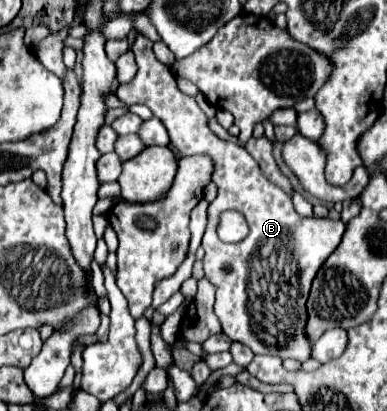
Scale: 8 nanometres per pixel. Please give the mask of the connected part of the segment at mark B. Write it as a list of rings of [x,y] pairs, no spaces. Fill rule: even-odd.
[[[137,33],[131,51],[139,65],[139,73],[129,85],[119,85],[115,95],[127,107],[137,103],[147,105],[155,117],[165,123],[171,145],[181,157],[209,155],[215,161],[213,181],[219,187],[219,195],[209,203],[209,223],[201,245],[205,247],[205,277],[217,287],[215,313],[223,325],[223,333],[253,349],[255,355],[277,355],[281,359],[293,357],[299,361],[309,359],[311,345],[305,335],[305,303],[309,287],[323,261],[341,243],[345,223],[329,217],[301,217],[293,209],[291,195],[271,183],[243,147],[211,133],[207,115],[199,109],[197,101],[179,91],[173,71],[153,55],[153,41],[143,33]],[[223,209],[237,209],[247,217],[251,229],[247,239],[239,243],[223,243],[217,237],[217,223]],[[225,265],[231,265],[231,271],[225,271]]]

